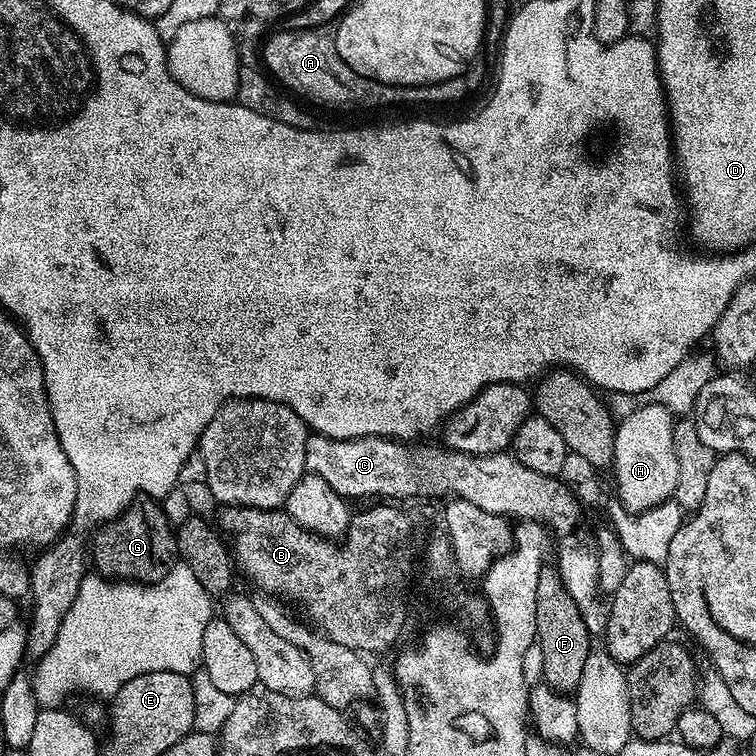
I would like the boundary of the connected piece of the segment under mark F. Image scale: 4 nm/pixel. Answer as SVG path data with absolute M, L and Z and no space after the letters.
M546 564L538 576L535 590L535 632L543 681L559 692L573 693L580 682L586 658L592 651L592 634L585 626L577 604L566 592L559 569L550 564Z

